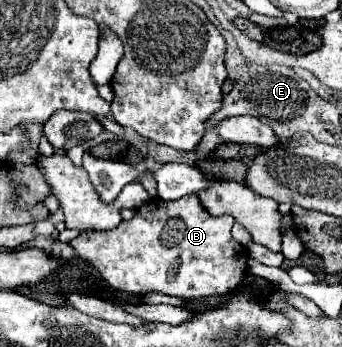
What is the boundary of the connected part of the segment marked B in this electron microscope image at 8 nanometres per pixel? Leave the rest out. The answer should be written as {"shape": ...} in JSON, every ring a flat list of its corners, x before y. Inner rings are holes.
{"shape":[[182,197,180,201,152,199,148,205,136,209,130,221,122,221,118,227,108,231,80,233,76,239,70,241,70,245,76,251,76,255,88,261,102,275,102,279,116,291,132,295,158,291,192,301,212,295,226,295,242,283,246,273,246,253,244,247,232,239,232,225,234,217,212,217,202,207,198,197]]}

